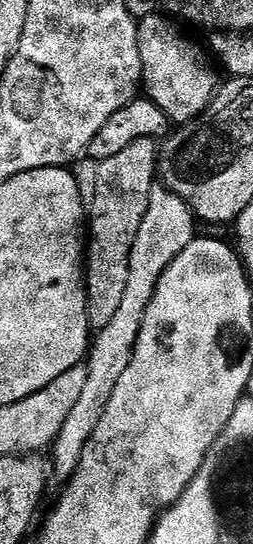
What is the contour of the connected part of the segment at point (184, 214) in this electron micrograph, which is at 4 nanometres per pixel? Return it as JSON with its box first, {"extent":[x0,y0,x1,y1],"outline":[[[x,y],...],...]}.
{"extent":[53,185,197,480],"outline":[[[162,185],[152,189],[145,221],[141,223],[137,241],[133,241],[125,297],[121,297],[121,306],[117,309],[113,321],[109,321],[109,325],[105,325],[105,329],[98,332],[90,344],[85,360],[89,378],[84,392],[81,393],[81,401],[77,401],[77,406],[69,413],[69,418],[53,444],[53,475],[56,480],[70,479],[77,469],[81,455],[85,453],[85,445],[93,437],[93,429],[97,429],[97,421],[101,421],[101,413],[105,413],[105,405],[109,405],[113,389],[117,389],[117,381],[121,381],[125,369],[129,369],[129,361],[133,361],[137,337],[141,333],[149,301],[153,301],[153,295],[165,269],[169,269],[175,258],[197,238],[195,226],[195,214],[189,209],[189,205],[185,205],[185,201],[181,201],[181,197],[177,197]]]}

